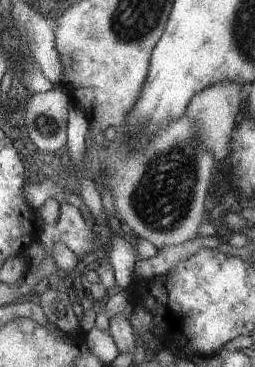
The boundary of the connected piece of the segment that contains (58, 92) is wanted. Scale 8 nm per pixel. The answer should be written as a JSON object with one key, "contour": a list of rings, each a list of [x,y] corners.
{"contour":[[[54,86],[47,91],[41,90],[39,93],[32,92],[27,99],[24,112],[22,112],[24,126],[28,128],[28,138],[44,153],[59,152],[60,148],[67,144],[66,109],[69,108],[69,103],[72,102],[72,98],[58,86]]]}

